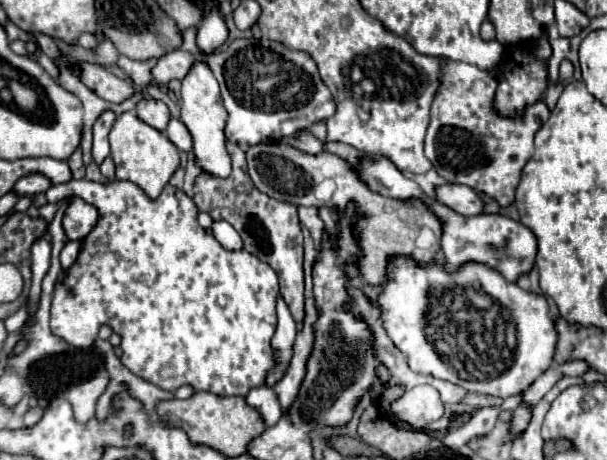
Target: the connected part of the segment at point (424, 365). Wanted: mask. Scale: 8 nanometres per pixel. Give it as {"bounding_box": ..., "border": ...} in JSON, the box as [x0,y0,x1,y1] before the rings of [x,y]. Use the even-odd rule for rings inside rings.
{"bounding_box":[379,258,557,398],"border":[[[393,258],[387,272],[389,282],[381,286],[379,296],[385,330],[415,372],[449,380],[469,392],[507,398],[521,394],[535,378],[551,368],[557,332],[545,296],[507,282],[499,272],[493,272],[493,268],[485,268],[485,264],[465,264],[461,272],[447,274],[437,260],[427,268],[419,268],[411,258]]]}

